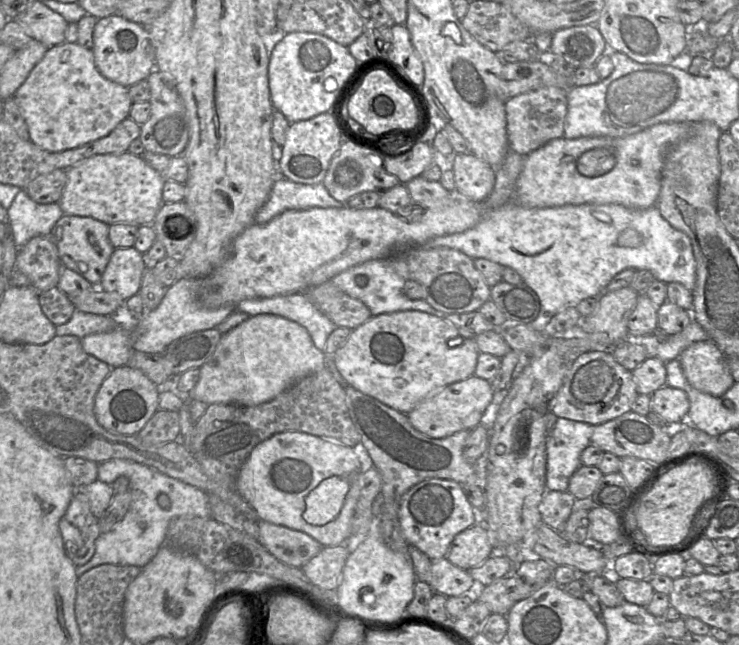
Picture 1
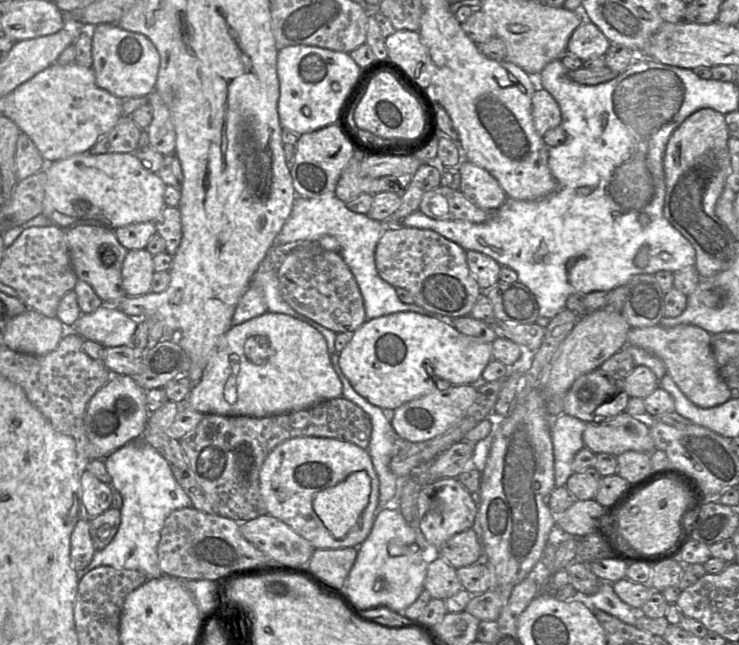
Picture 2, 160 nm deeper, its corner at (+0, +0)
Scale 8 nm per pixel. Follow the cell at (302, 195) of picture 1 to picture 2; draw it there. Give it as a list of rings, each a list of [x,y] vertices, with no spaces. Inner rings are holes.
[[[325,193],[311,199],[296,197],[289,218],[275,237],[273,245],[265,258],[259,264],[252,282],[252,284],[258,284],[262,289],[267,311],[289,315],[310,325],[324,337],[329,355],[337,353],[334,347],[337,333],[294,311],[282,298],[277,277],[278,265],[288,252],[297,246],[316,244],[322,236],[331,236],[337,240],[339,244],[338,253],[350,269],[359,287],[364,303],[366,320],[398,312],[415,312],[452,325],[452,321],[455,318],[429,312],[416,304],[404,304],[401,302],[397,296],[396,289],[378,275],[375,265],[375,250],[385,227],[382,222],[375,221],[367,215],[350,211],[345,203],[338,199],[334,193]]]

